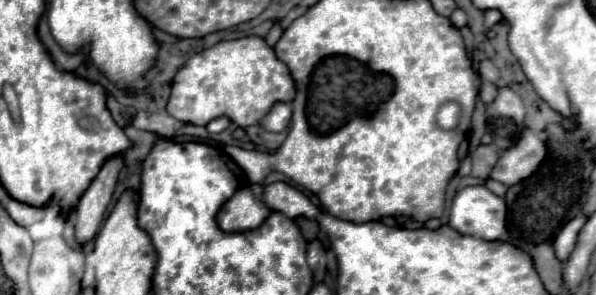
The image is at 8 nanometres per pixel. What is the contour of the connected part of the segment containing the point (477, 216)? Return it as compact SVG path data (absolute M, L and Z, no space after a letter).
M484 185L464 187L456 193L450 213L450 227L462 235L484 241L506 237L506 203Z

